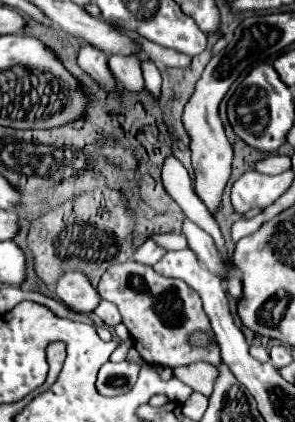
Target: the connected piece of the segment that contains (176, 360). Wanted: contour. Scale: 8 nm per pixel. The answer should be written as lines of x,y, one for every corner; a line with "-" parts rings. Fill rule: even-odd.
123,262
109,266
99,282
101,298
113,302
127,326
129,334
133,336
133,346
141,354
147,364
153,366
183,366
197,360
207,360
209,364
219,364
219,350
217,346
207,348
193,348
187,344
187,338
193,330
211,330
209,318
203,312
201,298
191,286
177,278
165,278
155,274
151,266
143,266
139,262

